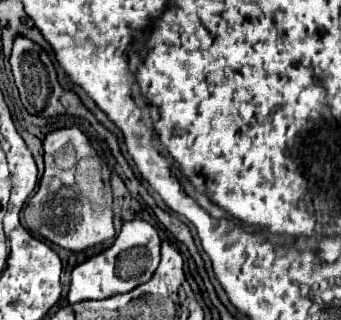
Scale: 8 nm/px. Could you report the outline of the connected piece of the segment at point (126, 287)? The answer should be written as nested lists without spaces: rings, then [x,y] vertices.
[[[142,219],[128,221],[122,225],[120,233],[116,235],[116,239],[110,247],[106,247],[102,253],[88,257],[86,261],[82,261],[80,265],[74,267],[74,271],[70,275],[68,301],[78,303],[78,301],[86,301],[86,299],[106,299],[110,295],[128,293],[134,287],[146,283],[152,277],[158,263],[160,263],[158,231]]]

